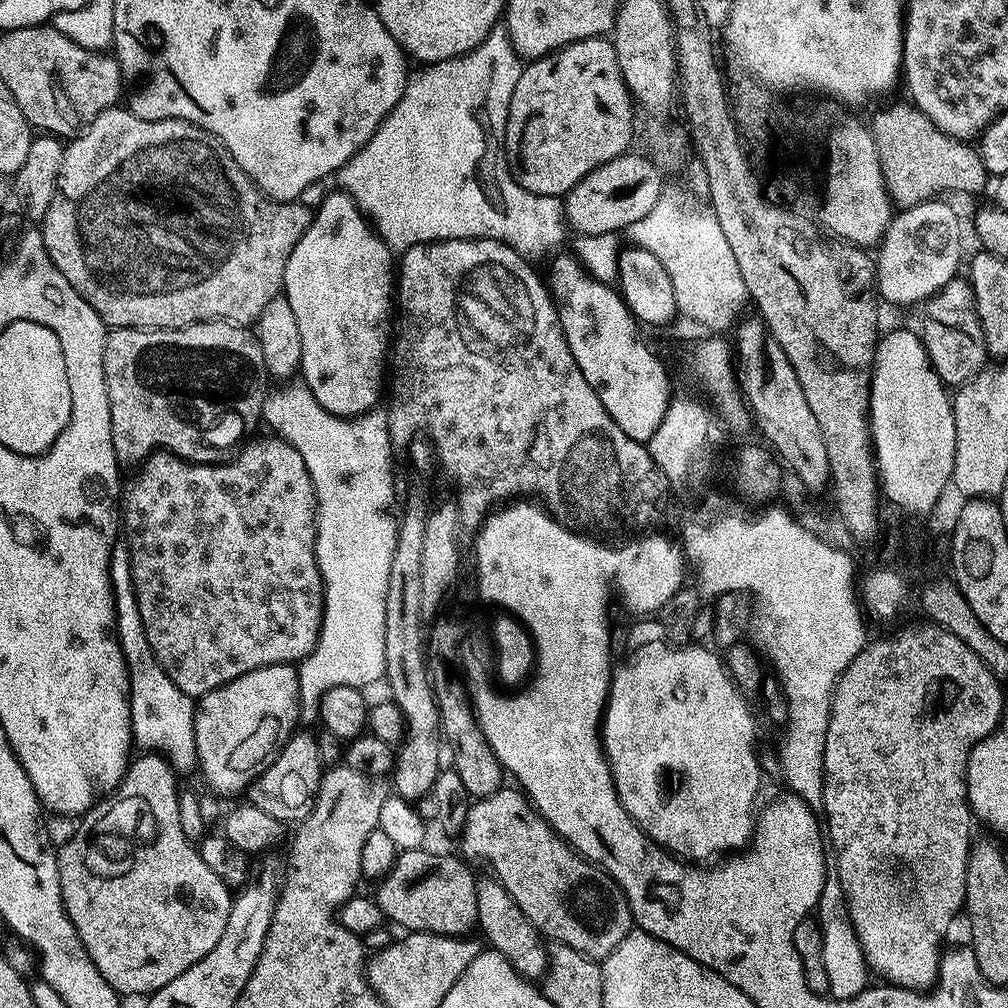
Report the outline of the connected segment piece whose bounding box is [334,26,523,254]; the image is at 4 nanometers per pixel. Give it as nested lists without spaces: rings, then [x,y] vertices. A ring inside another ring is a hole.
[[[503,27],[492,29],[490,35],[483,40],[474,50],[470,50],[465,56],[455,56],[452,60],[439,60],[437,64],[429,64],[421,67],[421,72],[413,71],[408,78],[408,84],[404,87],[402,98],[394,106],[394,110],[388,112],[388,116],[376,128],[376,133],[365,142],[359,152],[355,152],[339,172],[335,173],[339,187],[352,197],[352,201],[359,206],[361,212],[370,218],[370,223],[381,238],[388,243],[393,253],[403,254],[407,248],[413,248],[415,244],[432,244],[436,240],[475,240],[472,235],[472,208],[478,208],[480,196],[492,196],[496,200],[496,192],[520,192],[522,185],[512,176],[508,162],[502,147],[504,143],[504,128],[508,124],[508,111],[510,110],[510,94],[514,94],[514,86],[518,86],[518,78],[522,67],[522,60],[518,55],[517,45],[513,44],[511,36]]]

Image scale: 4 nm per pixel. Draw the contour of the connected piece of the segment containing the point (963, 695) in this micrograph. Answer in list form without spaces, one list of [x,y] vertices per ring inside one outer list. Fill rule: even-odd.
[[[931,622],[916,624],[913,628],[904,628],[897,636],[888,636],[885,640],[873,639],[864,645],[864,649],[846,666],[840,676],[836,689],[832,692],[830,718],[826,726],[826,746],[824,747],[824,806],[822,820],[826,825],[826,840],[830,852],[836,855],[835,879],[839,880],[844,891],[844,902],[848,906],[848,922],[856,932],[864,961],[868,963],[873,973],[880,975],[881,981],[897,984],[900,988],[915,988],[927,990],[935,985],[940,974],[940,958],[942,947],[940,943],[956,916],[956,911],[964,908],[964,887],[966,886],[966,866],[968,865],[968,849],[973,843],[972,824],[974,817],[968,807],[968,755],[973,746],[980,740],[985,740],[1000,726],[1005,719],[1004,692],[1002,682],[962,642],[962,638],[954,638],[945,628]],[[900,864],[912,868],[911,879],[900,876]]]

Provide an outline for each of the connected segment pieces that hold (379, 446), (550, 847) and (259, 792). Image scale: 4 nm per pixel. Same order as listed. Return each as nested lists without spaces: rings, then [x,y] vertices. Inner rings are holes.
[[[288,382],[283,386],[277,387],[280,388],[277,392],[269,391],[267,395],[264,397],[264,410],[262,413],[263,423],[266,425],[269,424],[270,427],[273,428],[275,435],[279,437],[279,439],[284,440],[288,444],[294,446],[294,450],[298,450],[298,454],[302,454],[302,462],[306,462],[306,470],[310,474],[310,478],[314,482],[314,490],[316,491],[316,561],[318,562],[318,566],[320,567],[320,577],[322,578],[322,582],[324,583],[324,621],[320,624],[320,637],[318,638],[318,642],[314,646],[314,650],[310,653],[310,655],[304,657],[303,660],[299,661],[298,671],[296,673],[296,677],[298,678],[298,694],[300,695],[300,720],[303,723],[308,724],[316,724],[318,717],[320,715],[320,699],[322,698],[322,694],[326,694],[326,690],[330,690],[334,686],[354,686],[355,688],[361,690],[368,690],[368,687],[371,684],[381,683],[384,680],[384,671],[386,670],[386,590],[388,589],[388,583],[390,582],[390,561],[394,558],[394,546],[396,545],[396,530],[398,527],[398,516],[397,513],[392,513],[392,503],[396,500],[396,480],[392,477],[392,451],[394,451],[394,445],[392,439],[388,434],[388,417],[385,415],[383,411],[373,410],[371,412],[364,413],[363,416],[359,418],[345,418],[342,416],[335,416],[334,414],[330,414],[326,409],[319,404],[319,402],[314,398],[314,394],[310,389],[308,389],[308,385],[304,382],[298,382],[298,384],[292,384],[296,382]]]
[[[501,786],[488,797],[477,799],[469,807],[464,826],[458,833],[460,848],[464,851],[463,859],[468,862],[485,860],[492,867],[491,875],[509,892],[510,898],[521,908],[522,914],[541,937],[549,936],[549,941],[570,946],[597,962],[603,961],[634,927],[626,898],[620,887],[601,868],[578,855],[540,817],[519,787],[511,787]]]
[[[300,730],[289,736],[272,765],[257,776],[246,789],[247,803],[258,806],[258,810],[263,810],[264,813],[270,814],[270,818],[277,818],[285,824],[299,824],[305,820],[320,789],[322,761],[315,735],[311,731],[308,732]]]

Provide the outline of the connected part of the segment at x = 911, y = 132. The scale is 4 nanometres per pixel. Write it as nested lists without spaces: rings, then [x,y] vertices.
[[[910,102],[882,107],[869,118],[868,125],[888,196],[899,209],[913,209],[944,192],[978,194],[990,182],[990,173],[985,170],[979,151],[971,143],[938,130]]]

